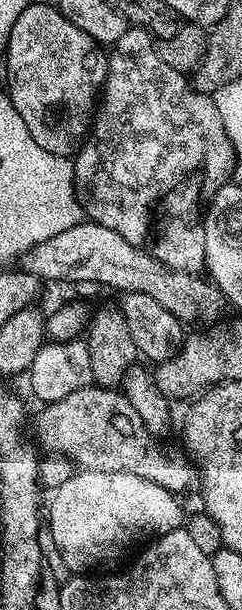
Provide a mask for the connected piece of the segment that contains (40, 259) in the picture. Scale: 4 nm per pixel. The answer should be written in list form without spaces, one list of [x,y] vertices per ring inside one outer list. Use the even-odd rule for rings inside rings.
[[[83,220],[72,228],[36,244],[21,255],[20,266],[28,274],[35,274],[46,282],[99,282],[111,286],[117,292],[140,292],[152,296],[152,300],[164,304],[179,322],[189,324],[197,318],[210,322],[222,314],[224,299],[217,286],[205,277],[184,270],[171,270],[165,261],[157,262],[142,251],[141,245],[124,240],[112,228],[104,228],[93,220]]]

